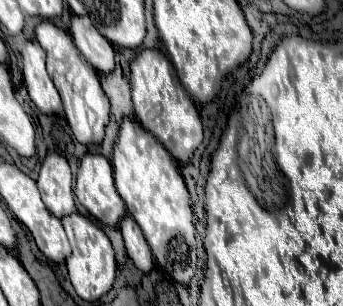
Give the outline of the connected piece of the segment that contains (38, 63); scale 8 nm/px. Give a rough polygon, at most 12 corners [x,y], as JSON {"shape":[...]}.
{"shape":[[36,40],[20,48],[30,100],[44,114],[60,114],[62,100],[46,72]]}

